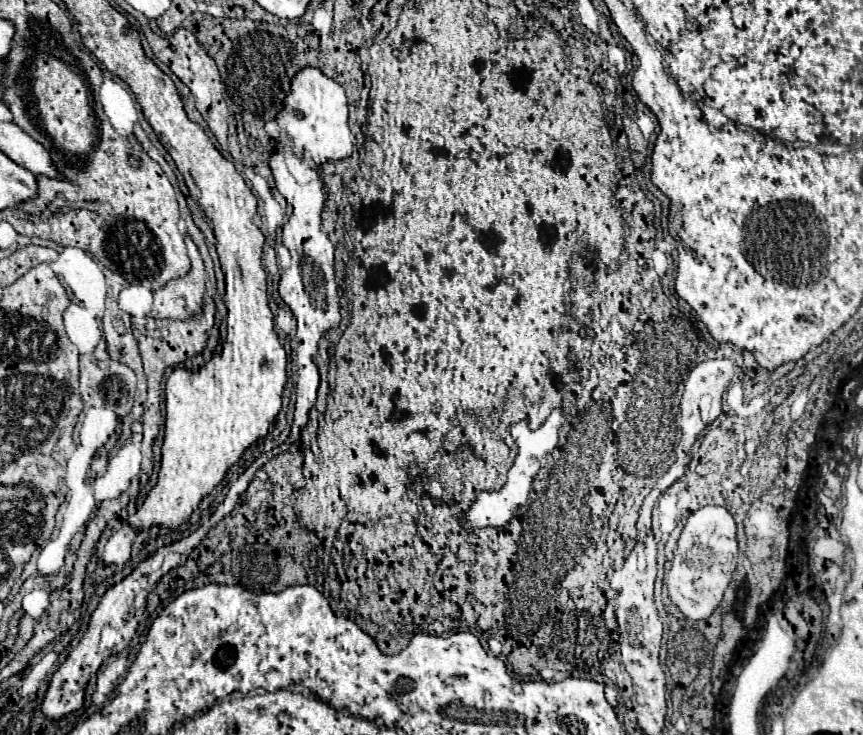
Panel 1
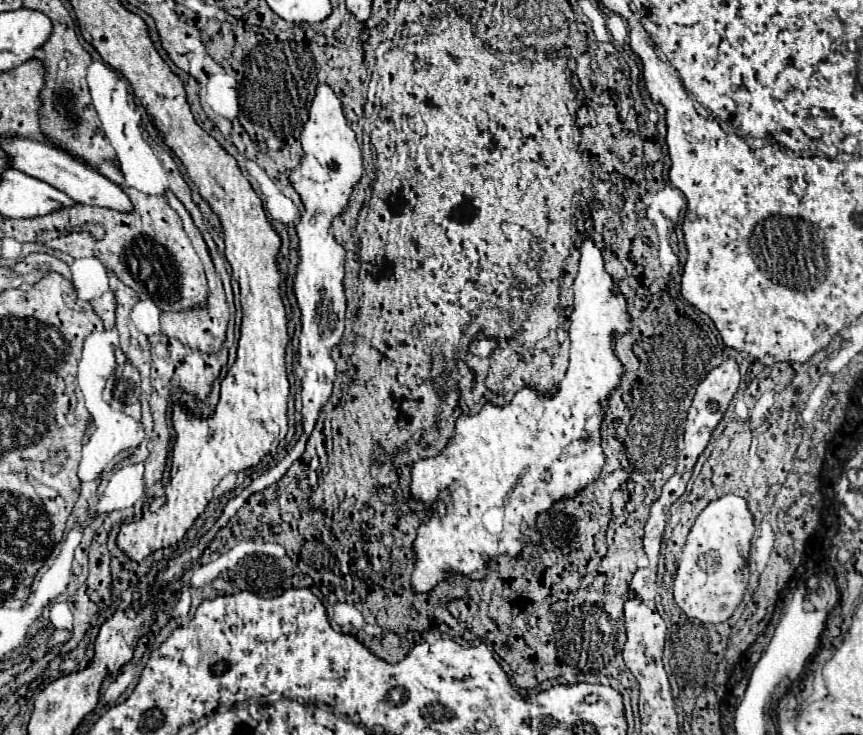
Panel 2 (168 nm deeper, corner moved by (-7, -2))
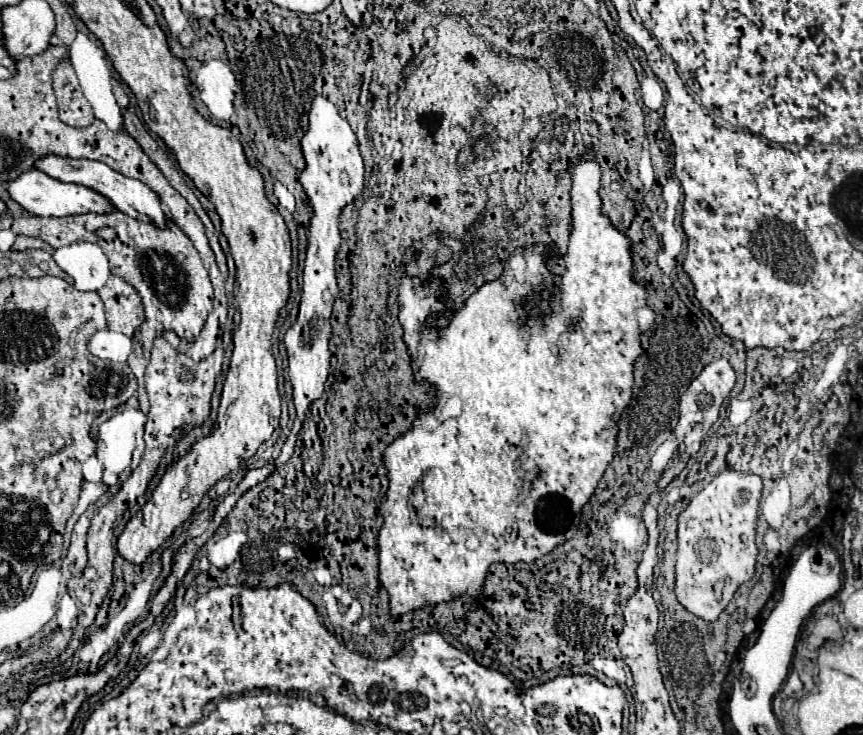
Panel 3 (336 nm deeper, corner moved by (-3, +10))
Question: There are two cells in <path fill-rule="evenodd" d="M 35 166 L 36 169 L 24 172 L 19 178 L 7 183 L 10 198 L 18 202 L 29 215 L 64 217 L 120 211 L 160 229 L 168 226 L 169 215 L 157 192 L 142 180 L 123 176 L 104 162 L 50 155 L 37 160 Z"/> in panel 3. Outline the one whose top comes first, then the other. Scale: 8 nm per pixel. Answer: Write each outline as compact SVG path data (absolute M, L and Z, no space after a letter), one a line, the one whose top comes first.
M50 155L37 160L35 166L36 169L45 172L51 178L56 178L57 180L61 180L61 182L81 184L81 186L87 186L87 188L103 194L115 206L116 211L123 212L123 214L127 214L127 216L131 216L135 220L149 222L160 229L165 229L168 226L169 215L164 205L162 205L157 192L154 192L142 180L123 176L123 174L113 170L113 168L107 166L104 162Z
M39 169L24 172L19 178L7 183L7 191L12 200L18 202L26 213L32 216L41 217L64 217L80 214L112 214L116 211L115 206L109 202L103 194L81 186L81 184L72 184L61 182L56 178L41 172Z

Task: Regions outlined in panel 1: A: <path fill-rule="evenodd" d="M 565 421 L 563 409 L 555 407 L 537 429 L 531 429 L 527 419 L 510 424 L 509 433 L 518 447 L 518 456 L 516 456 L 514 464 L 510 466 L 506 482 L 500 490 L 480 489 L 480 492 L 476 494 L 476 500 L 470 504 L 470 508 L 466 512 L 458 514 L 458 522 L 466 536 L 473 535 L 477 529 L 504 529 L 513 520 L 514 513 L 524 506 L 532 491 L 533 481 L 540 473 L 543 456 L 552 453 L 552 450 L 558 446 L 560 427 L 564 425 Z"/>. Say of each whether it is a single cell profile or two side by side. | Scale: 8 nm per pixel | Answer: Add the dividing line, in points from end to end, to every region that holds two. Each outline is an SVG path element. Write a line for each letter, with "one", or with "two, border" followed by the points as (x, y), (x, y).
A: one

